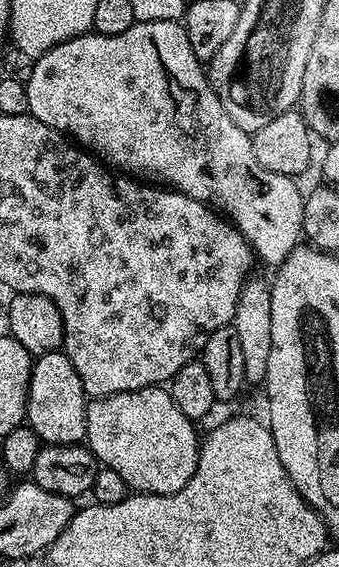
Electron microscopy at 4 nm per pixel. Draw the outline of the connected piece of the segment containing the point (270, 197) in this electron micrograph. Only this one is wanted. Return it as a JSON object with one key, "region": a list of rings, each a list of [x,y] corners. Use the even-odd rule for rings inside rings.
{"region":[[[135,21],[132,27],[128,27],[128,31],[124,31],[120,35],[104,35],[89,31],[82,37],[68,39],[66,42],[52,47],[46,54],[35,60],[30,67],[30,78],[25,78],[24,81],[27,107],[30,116],[40,119],[40,123],[52,127],[58,133],[65,133],[79,146],[89,150],[95,158],[101,159],[107,166],[113,167],[123,174],[135,179],[145,179],[147,182],[157,183],[162,187],[169,187],[197,201],[205,201],[207,205],[229,218],[232,224],[246,236],[246,241],[254,250],[259,262],[263,261],[266,265],[277,267],[284,263],[284,259],[288,259],[288,255],[293,249],[298,248],[304,237],[302,232],[304,193],[303,190],[298,190],[299,182],[295,178],[276,175],[272,171],[260,167],[260,162],[256,160],[251,134],[236,127],[236,123],[232,123],[228,111],[224,111],[216,91],[210,85],[210,78],[203,62],[196,59],[196,55],[192,51],[192,43],[188,43],[185,24],[178,21]]]}

